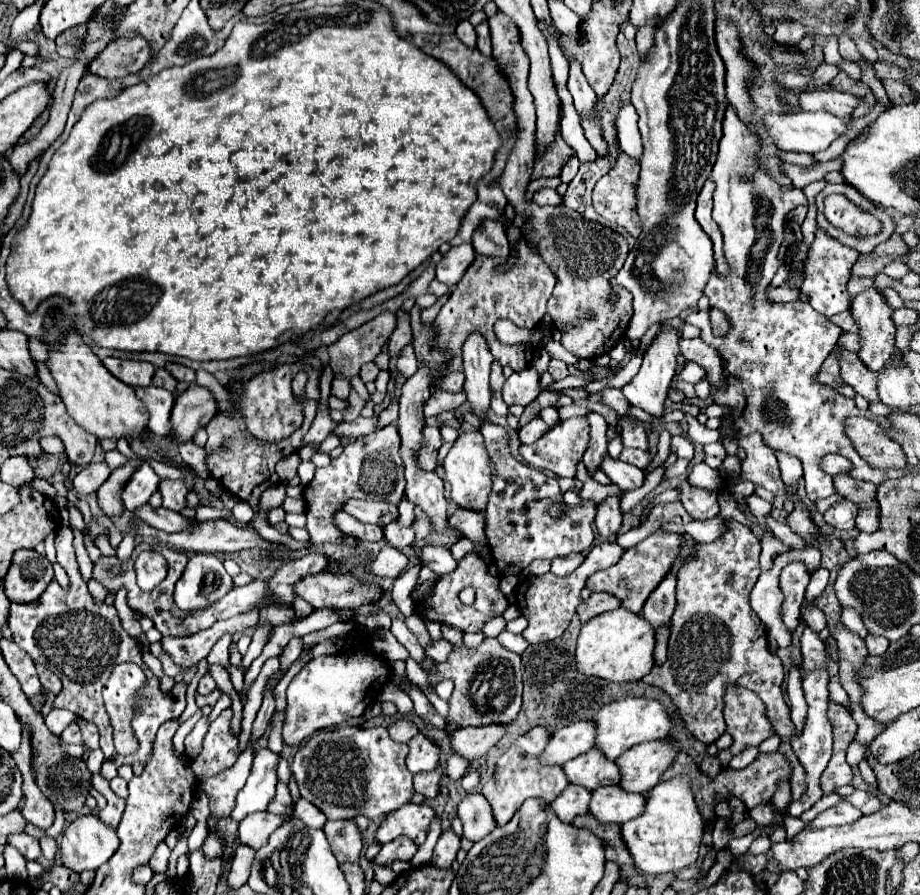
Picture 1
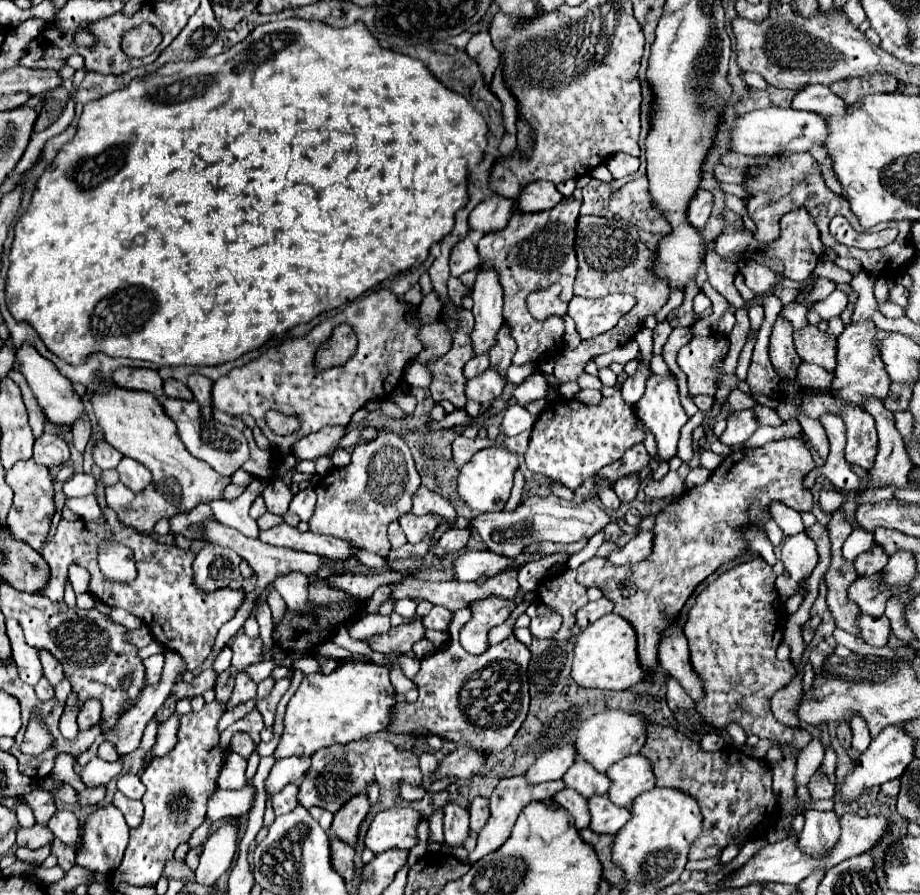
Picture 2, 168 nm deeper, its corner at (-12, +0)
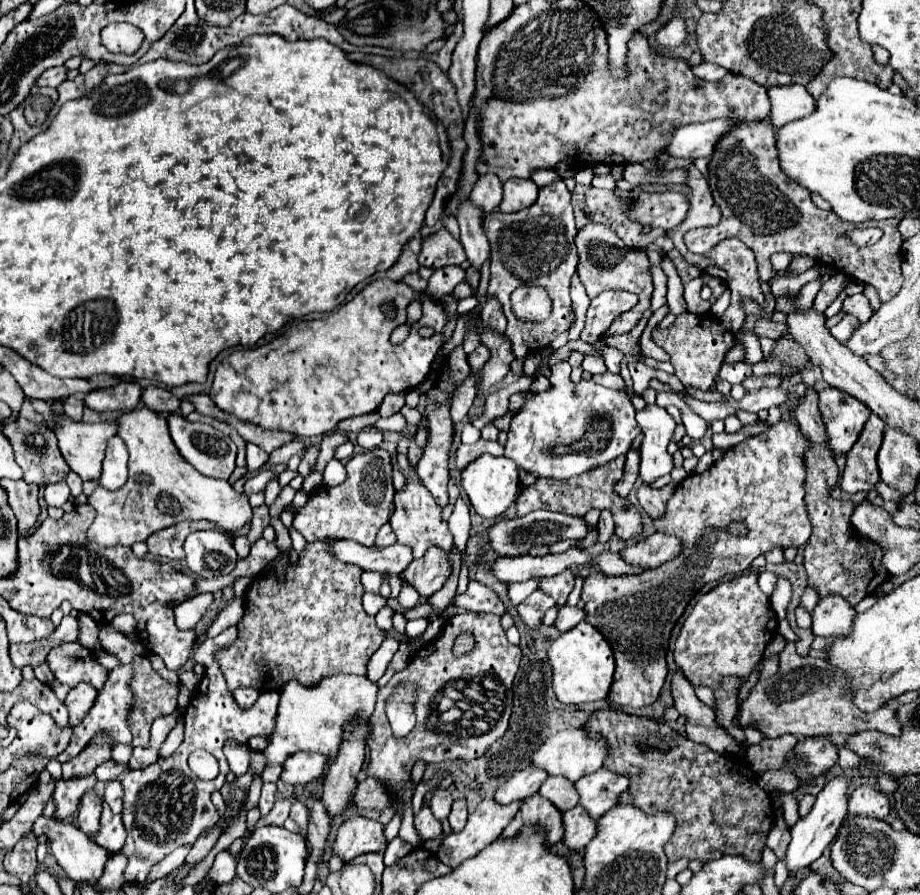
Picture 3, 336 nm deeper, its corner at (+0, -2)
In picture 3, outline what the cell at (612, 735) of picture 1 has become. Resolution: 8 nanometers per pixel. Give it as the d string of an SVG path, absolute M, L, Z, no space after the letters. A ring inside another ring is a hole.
M568 728L568 730L562 730L558 734L550 736L532 754L530 764L536 766L536 768L540 768L540 770L544 770L548 776L564 776L566 780L576 782L582 776L596 772L604 764L604 758L606 756L608 756L608 750L606 750L606 744L602 740L600 742L590 740L588 736L584 736L584 730L582 728Z

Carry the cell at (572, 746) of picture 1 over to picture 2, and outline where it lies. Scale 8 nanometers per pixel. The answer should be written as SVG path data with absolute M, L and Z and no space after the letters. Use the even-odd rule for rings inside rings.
M564 744L558 748L552 748L548 752L544 752L526 772L526 778L532 784L540 784L540 782L548 782L548 780L558 780L564 776L564 772L574 764L576 760L576 746Z

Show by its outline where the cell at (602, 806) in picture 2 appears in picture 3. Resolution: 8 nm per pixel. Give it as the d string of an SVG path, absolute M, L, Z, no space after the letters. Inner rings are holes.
M580 806L568 810L562 814L564 824L564 846L574 852L582 852L592 838L592 832L596 832L596 820L592 820Z

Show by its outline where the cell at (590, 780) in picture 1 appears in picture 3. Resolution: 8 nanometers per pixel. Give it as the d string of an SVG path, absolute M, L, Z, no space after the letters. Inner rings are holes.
M548 776L538 794L550 800L560 812L566 812L578 804L576 790L572 790L572 784L568 784L568 780L564 780L562 776Z

